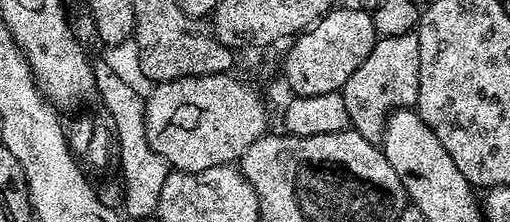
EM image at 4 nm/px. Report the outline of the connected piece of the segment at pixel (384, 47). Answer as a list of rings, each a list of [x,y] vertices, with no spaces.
[[[416,31],[399,34],[395,38],[380,37],[377,44],[363,58],[359,70],[347,78],[341,88],[347,106],[352,131],[377,142],[385,135],[385,119],[399,108],[413,108],[419,94],[419,38]]]

